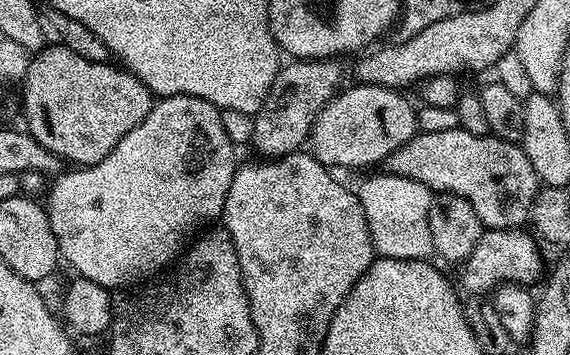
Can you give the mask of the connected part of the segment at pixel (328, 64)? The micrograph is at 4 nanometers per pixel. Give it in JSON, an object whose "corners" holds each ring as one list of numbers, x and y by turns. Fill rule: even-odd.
{"corners":[[293,59,288,63,281,67,262,106,251,121,252,144,260,151,257,153,264,158,279,158,291,152,301,151,312,135,312,127,318,114,342,88,340,79,343,78,344,72,340,69,339,59]]}

